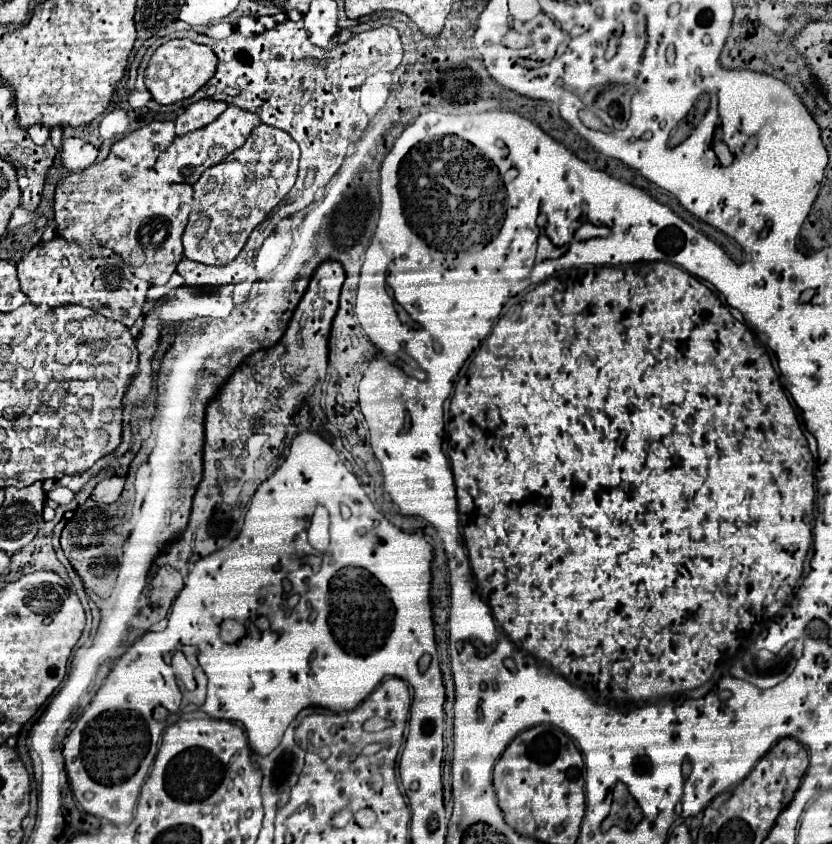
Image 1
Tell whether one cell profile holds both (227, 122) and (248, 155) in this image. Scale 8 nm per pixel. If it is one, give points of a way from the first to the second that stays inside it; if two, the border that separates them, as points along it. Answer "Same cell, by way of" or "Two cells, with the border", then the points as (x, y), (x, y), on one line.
Two cells, with the border (192, 186), (196, 181), (200, 180), (204, 171), (218, 165), (218, 163), (224, 162), (234, 151), (243, 147), (250, 133), (258, 125), (262, 124)

